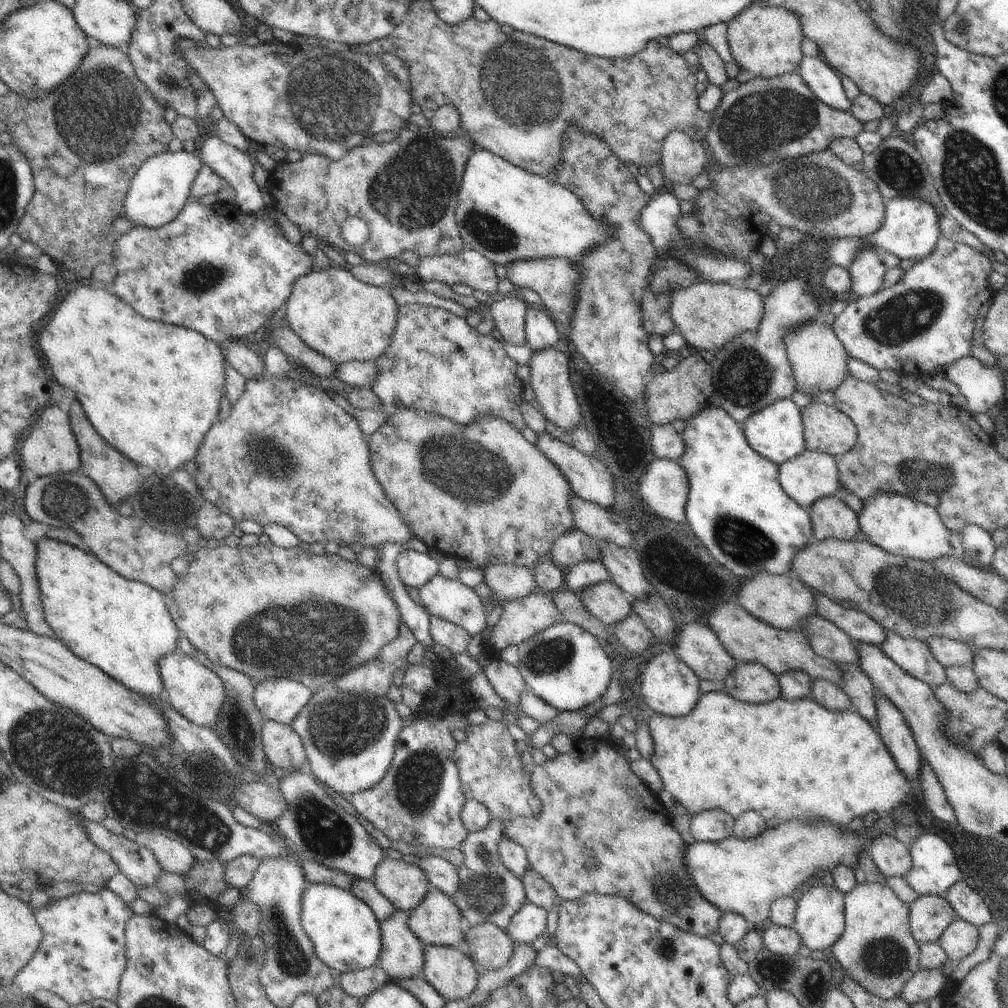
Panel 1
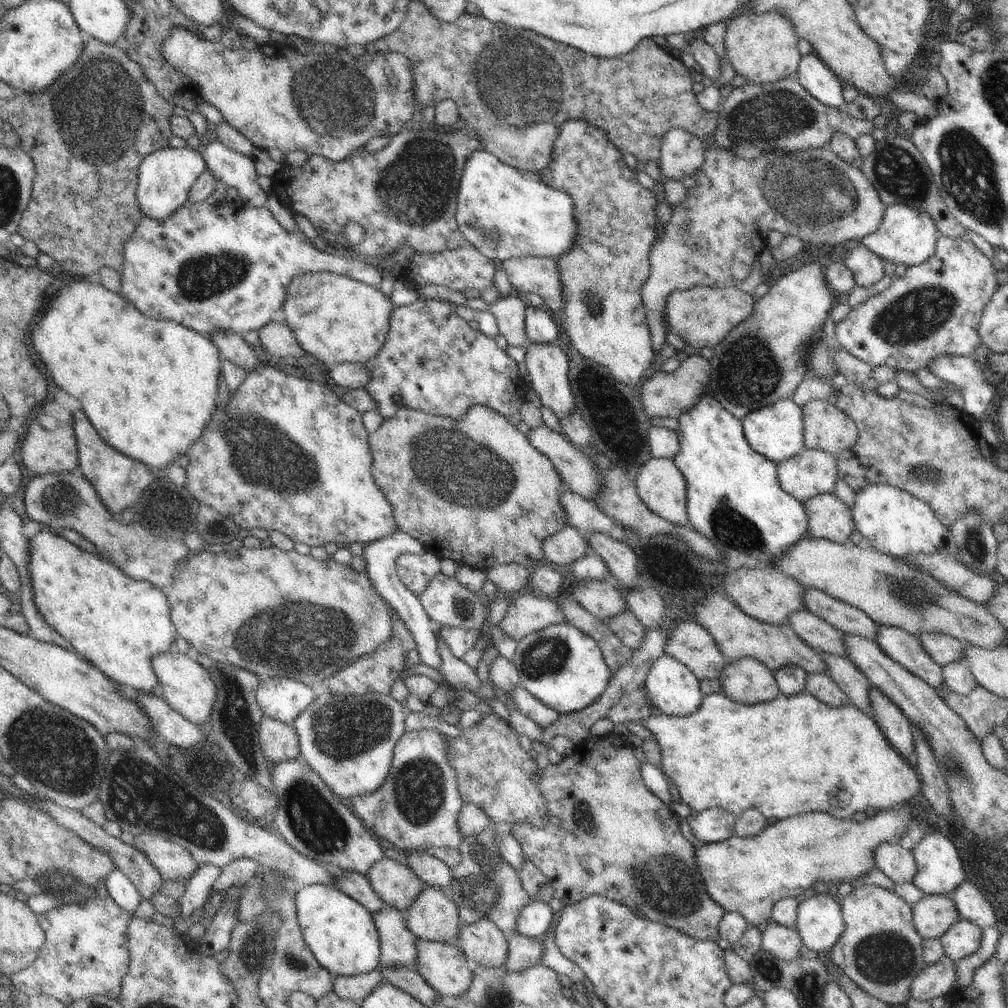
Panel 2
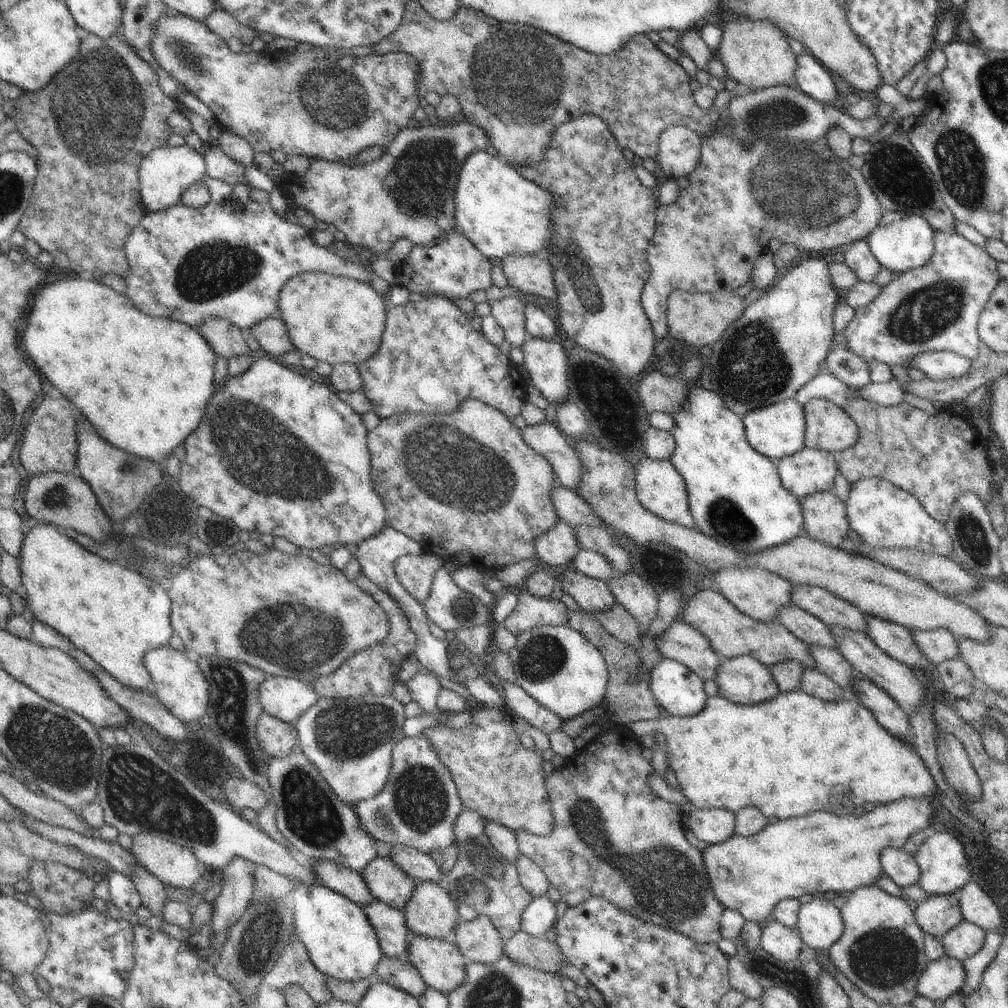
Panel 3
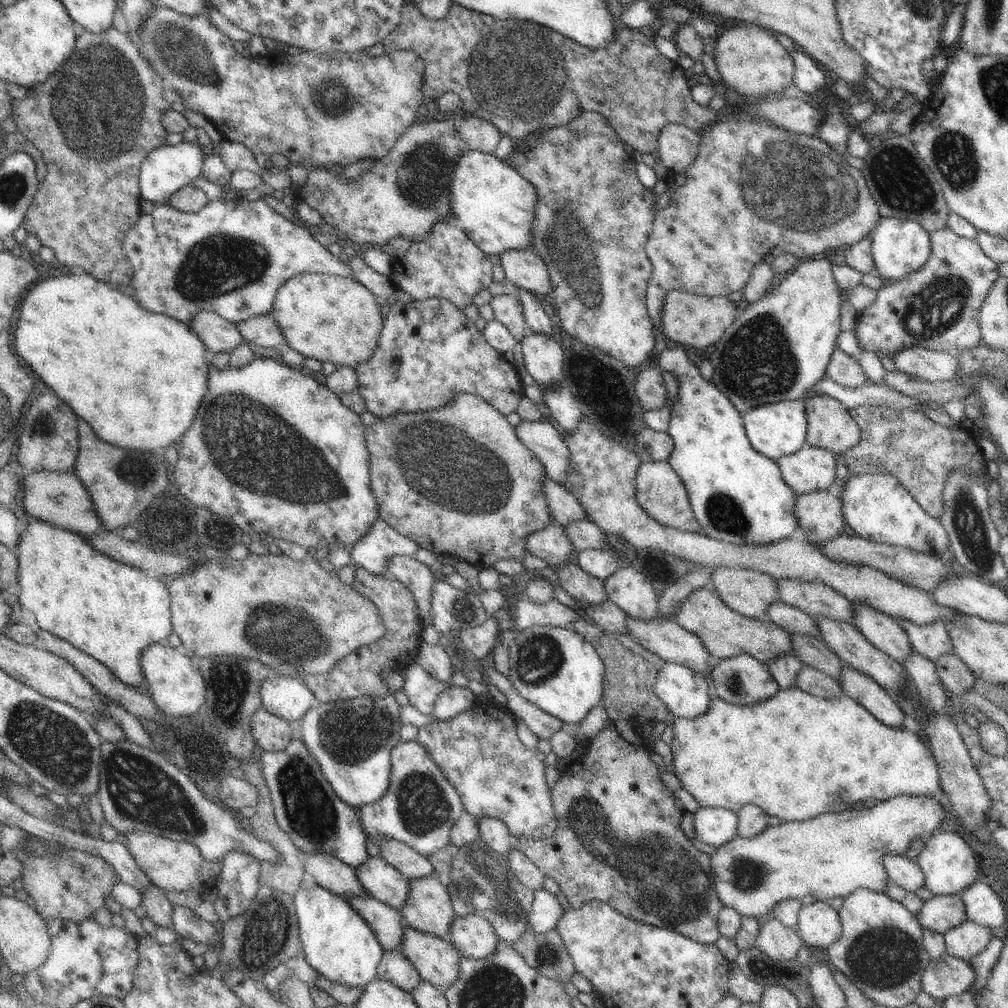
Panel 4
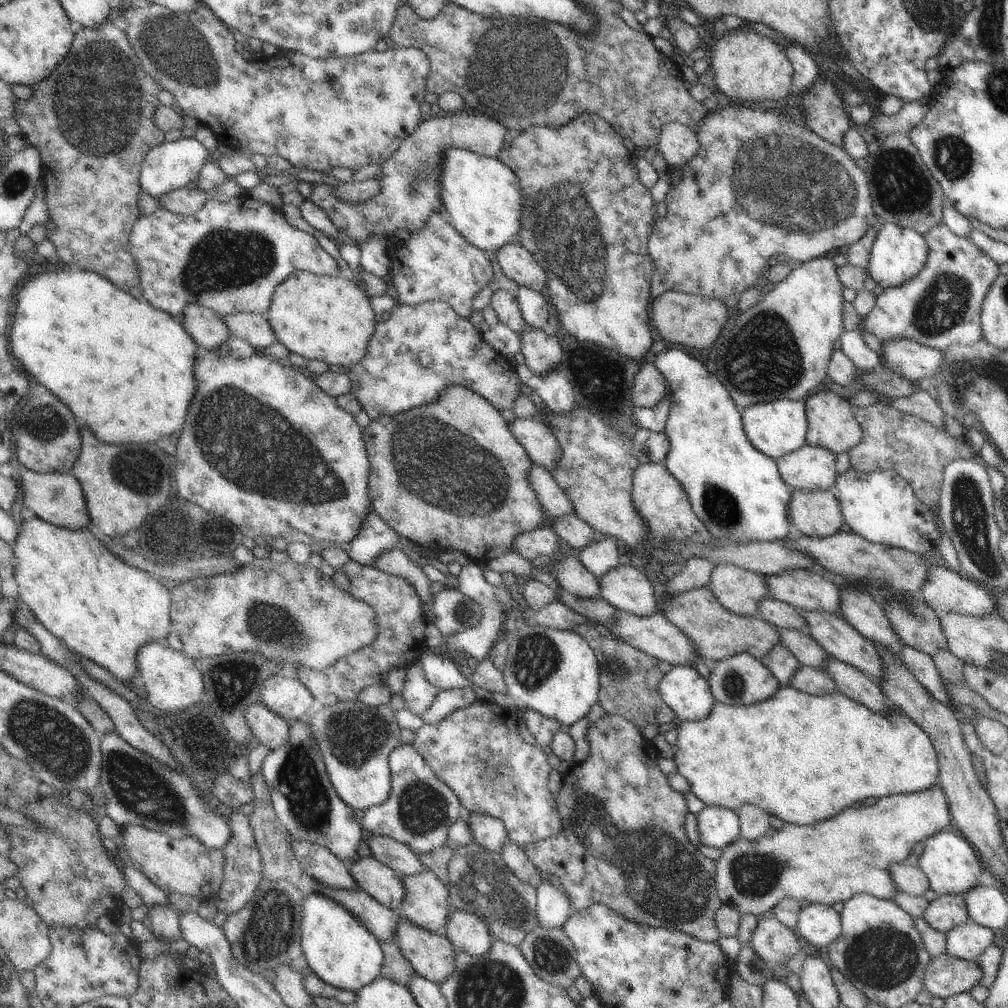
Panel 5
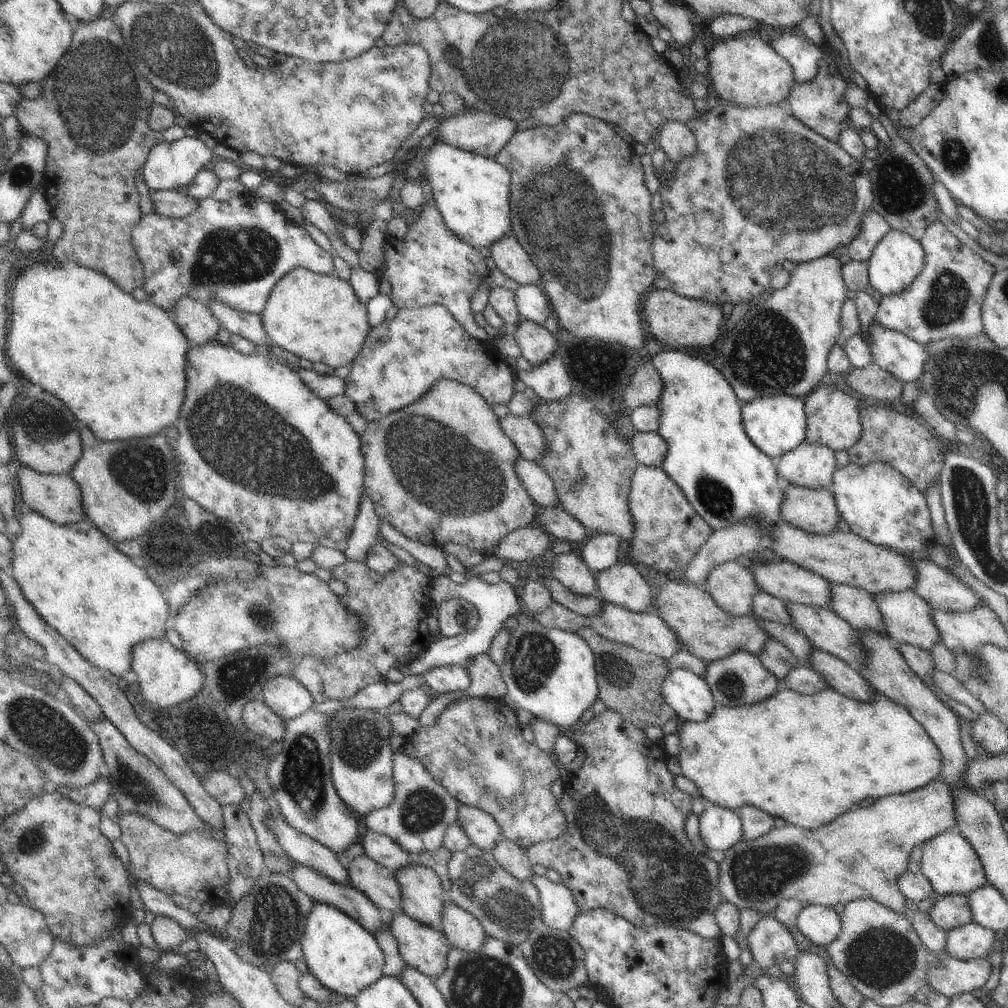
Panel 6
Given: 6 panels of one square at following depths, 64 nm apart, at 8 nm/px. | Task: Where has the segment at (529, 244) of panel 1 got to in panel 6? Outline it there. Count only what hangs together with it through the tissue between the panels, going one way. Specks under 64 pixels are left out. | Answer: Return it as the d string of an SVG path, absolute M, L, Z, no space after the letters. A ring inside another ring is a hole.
M434 142L431 148L428 150L428 153L423 159L424 168L422 171L422 180L428 184L428 191L433 194L435 205L437 209L440 211L444 222L448 225L448 228L459 236L466 244L471 244L476 250L481 251L482 248L490 248L494 242L498 242L500 238L504 238L506 234L510 234L510 172L504 168L504 166L500 166L498 162L494 159L489 159L488 157L476 154L473 150L462 149L456 146L452 146L452 144L446 144L446 142Z

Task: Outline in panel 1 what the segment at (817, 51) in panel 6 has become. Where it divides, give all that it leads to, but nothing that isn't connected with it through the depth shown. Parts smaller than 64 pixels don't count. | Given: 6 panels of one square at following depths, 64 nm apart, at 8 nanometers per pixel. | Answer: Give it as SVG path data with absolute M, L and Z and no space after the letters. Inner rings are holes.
M803 56L798 72L810 92L824 104L842 111L852 106L844 93L840 75L821 57Z

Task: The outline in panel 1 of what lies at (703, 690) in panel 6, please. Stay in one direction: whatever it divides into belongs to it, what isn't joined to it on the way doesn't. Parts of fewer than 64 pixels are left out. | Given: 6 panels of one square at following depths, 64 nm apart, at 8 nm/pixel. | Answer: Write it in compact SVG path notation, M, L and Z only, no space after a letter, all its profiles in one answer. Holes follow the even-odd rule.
M662 649L642 671L636 693L649 710L666 716L681 717L690 714L700 700L700 679L670 649Z

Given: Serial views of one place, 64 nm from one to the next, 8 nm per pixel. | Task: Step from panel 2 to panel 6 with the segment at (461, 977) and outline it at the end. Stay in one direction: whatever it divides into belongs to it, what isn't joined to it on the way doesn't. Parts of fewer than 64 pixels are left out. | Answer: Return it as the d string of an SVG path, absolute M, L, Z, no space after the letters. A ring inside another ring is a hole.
M400 910L390 915L390 920L389 929L405 964L432 980L440 977L447 970L451 952L450 942L443 932L422 925Z

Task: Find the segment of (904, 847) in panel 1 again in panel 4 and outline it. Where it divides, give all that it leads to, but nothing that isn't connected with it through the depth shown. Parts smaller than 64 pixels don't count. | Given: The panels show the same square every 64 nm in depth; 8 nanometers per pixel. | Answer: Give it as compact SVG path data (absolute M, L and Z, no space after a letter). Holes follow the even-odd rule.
M887 855L883 859L885 870L887 871L889 882L894 883L904 890L916 892L925 886L925 877L916 861L908 859L904 855Z

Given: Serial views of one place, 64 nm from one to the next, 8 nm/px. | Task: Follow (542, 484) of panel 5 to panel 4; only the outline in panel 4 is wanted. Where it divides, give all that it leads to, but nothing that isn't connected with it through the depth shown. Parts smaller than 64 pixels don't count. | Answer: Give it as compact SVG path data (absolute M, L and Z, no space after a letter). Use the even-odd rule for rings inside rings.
M548 476L543 483L543 492L547 497L553 522L562 527L568 527L574 522L588 520L580 502L577 502L576 498L566 488Z

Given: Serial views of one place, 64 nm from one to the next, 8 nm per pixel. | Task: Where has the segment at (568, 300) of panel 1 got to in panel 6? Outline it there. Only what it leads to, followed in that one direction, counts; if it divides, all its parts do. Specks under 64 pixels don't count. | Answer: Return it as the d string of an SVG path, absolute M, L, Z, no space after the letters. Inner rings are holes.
M506 234L489 248L496 268L513 278L518 284L536 284L542 286L540 270L534 261L524 252L524 248L512 234Z

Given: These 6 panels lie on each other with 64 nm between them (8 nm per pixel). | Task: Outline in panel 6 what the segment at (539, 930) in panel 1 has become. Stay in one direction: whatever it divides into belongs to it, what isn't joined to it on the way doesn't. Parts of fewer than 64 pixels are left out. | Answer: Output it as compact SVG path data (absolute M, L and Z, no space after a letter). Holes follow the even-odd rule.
M552 874L533 875L539 893L541 920L550 929L567 931L580 913L572 892Z

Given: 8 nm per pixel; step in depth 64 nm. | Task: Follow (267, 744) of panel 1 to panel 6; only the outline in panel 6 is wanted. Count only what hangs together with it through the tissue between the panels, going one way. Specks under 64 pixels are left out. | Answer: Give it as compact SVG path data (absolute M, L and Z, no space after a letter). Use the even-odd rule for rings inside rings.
M262 698L250 700L242 710L242 720L250 732L272 742L280 742L284 736L285 721Z

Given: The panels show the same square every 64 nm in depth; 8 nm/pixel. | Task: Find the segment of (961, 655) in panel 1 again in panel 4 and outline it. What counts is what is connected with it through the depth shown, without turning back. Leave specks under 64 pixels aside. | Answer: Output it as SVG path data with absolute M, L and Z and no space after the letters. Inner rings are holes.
M907 621L898 622L907 633L908 641L917 654L936 662L940 656L953 653L948 628L941 621L922 627Z

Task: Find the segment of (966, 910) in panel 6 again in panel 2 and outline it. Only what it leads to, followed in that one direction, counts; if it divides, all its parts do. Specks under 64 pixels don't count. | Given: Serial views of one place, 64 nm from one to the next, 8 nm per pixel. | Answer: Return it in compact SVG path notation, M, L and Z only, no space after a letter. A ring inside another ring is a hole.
M924 895L912 906L912 922L923 939L940 939L960 920L958 908L948 895Z

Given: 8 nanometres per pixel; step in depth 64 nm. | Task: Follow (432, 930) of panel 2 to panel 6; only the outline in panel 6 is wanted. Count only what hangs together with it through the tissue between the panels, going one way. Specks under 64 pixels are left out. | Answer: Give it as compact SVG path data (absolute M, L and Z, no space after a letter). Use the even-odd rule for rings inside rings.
M420 864L396 872L402 901L400 911L422 925L441 931L446 890L438 874Z

